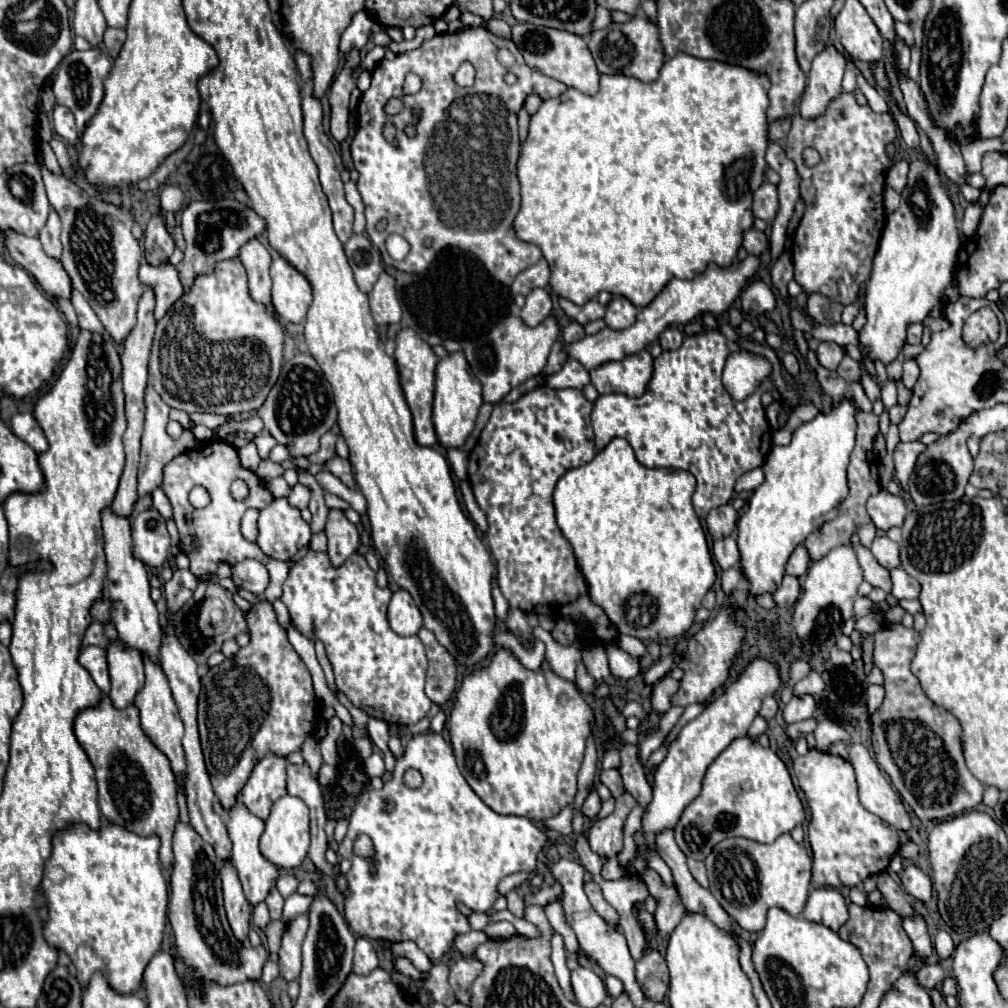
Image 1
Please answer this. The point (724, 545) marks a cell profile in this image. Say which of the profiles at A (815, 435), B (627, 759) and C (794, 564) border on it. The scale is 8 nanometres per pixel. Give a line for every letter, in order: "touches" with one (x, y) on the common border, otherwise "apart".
A: touches (738, 549)
B: apart
C: apart

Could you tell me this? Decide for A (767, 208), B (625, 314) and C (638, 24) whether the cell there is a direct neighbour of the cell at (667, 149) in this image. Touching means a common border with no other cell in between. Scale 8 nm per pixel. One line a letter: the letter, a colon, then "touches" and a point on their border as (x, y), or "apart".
A: touches (752, 200)
B: touches (628, 299)
C: touches (636, 77)

